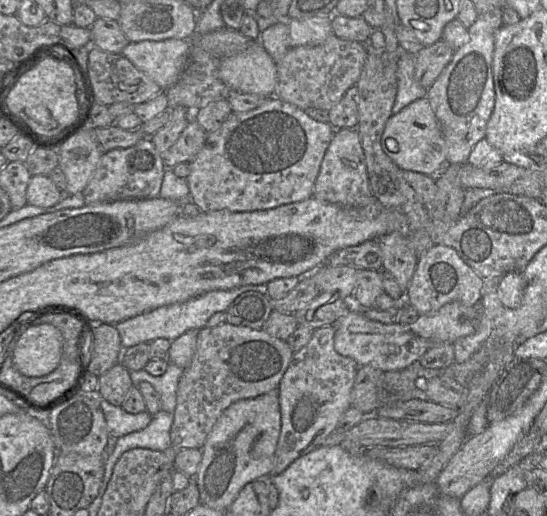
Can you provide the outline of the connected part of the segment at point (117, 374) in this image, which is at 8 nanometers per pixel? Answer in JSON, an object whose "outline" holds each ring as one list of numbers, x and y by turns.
{"outline":[[117,363,98,377,97,392,109,403,121,406,132,386,129,371]]}

